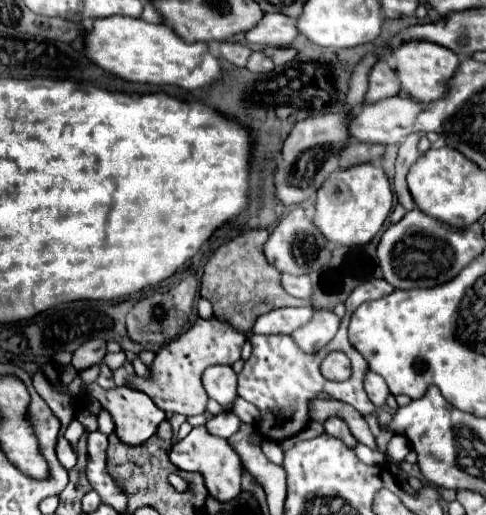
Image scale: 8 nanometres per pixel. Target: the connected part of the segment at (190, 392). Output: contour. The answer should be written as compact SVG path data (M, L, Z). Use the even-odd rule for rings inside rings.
M198 319L180 339L166 343L158 353L150 367L150 379L132 379L132 387L144 391L162 411L182 413L182 415L200 415L206 411L206 391L200 383L202 371L210 365L234 365L240 359L240 351L246 337L232 327L224 327L218 319Z

